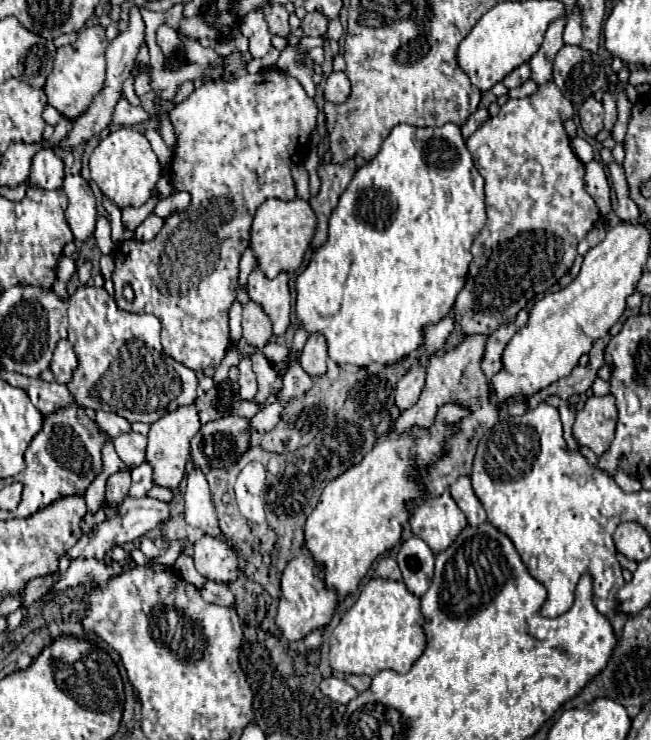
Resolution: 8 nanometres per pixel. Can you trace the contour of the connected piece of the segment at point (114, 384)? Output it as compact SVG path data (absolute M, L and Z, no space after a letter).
M80 286L70 296L68 324L68 342L78 356L78 368L68 388L88 412L104 410L128 422L154 424L164 414L194 402L198 376L164 354L160 344L162 326L156 316L124 312L104 288Z

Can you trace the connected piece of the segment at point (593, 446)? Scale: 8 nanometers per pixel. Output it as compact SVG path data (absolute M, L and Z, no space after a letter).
M612 394L592 396L584 408L578 410L574 422L574 438L578 444L588 446L596 456L604 454L616 430L616 400Z

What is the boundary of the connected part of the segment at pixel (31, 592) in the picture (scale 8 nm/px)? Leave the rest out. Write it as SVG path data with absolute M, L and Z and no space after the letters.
M52 572L52 574L44 574L30 580L22 592L22 604L30 606L32 602L48 596L48 592L52 592L52 586L60 580L60 576L62 576L60 572Z

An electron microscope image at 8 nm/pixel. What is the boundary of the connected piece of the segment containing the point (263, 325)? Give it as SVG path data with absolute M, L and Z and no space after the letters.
M248 302L244 306L244 316L242 316L242 330L244 330L244 340L262 350L270 338L272 338L272 324L268 322L268 316L256 306L256 302Z

